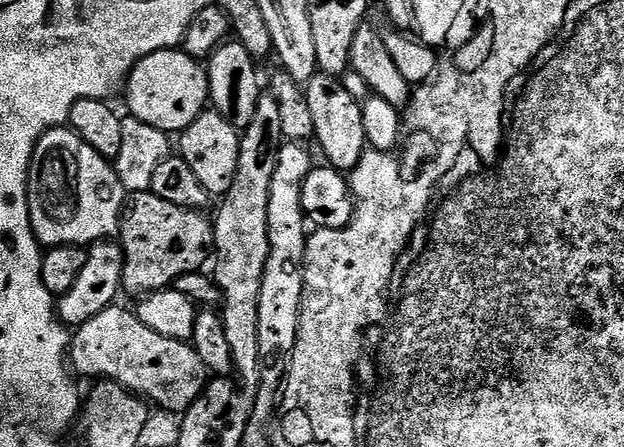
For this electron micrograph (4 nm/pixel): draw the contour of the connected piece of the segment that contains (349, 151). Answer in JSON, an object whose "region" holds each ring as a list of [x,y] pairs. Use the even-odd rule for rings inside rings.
{"region":[[[316,73],[305,85],[304,92],[313,114],[314,139],[321,146],[328,165],[340,172],[350,172],[367,148],[362,105],[345,90],[340,79],[327,73]]]}

